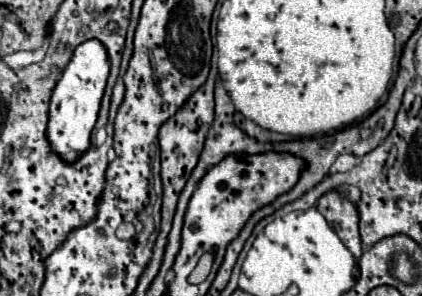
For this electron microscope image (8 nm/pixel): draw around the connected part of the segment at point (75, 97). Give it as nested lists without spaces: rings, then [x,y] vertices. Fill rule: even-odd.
[[[99,39],[83,41],[75,51],[71,61],[67,63],[65,71],[61,73],[53,95],[51,95],[51,109],[49,109],[49,129],[47,137],[57,155],[61,155],[67,163],[77,161],[81,153],[89,147],[89,135],[97,121],[101,97],[105,91],[105,83],[109,77],[109,57],[107,49]]]

